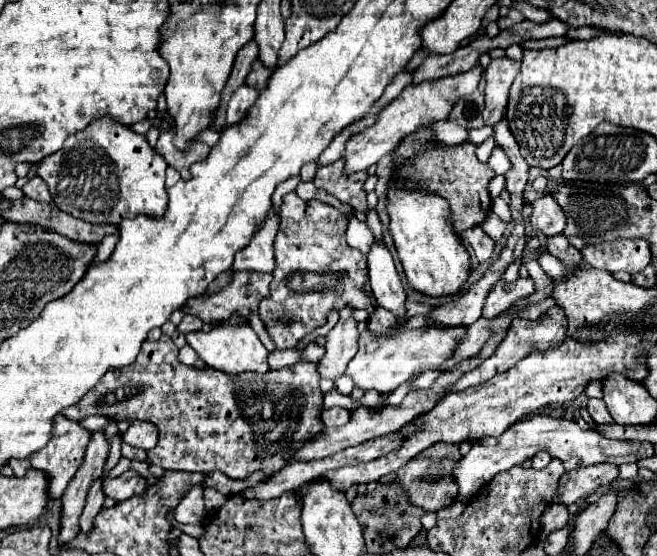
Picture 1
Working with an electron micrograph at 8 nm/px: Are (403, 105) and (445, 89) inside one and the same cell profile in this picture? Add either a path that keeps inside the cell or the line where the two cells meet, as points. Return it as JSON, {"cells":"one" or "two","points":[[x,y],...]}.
{"cells":"one","points":[[425,95]]}

